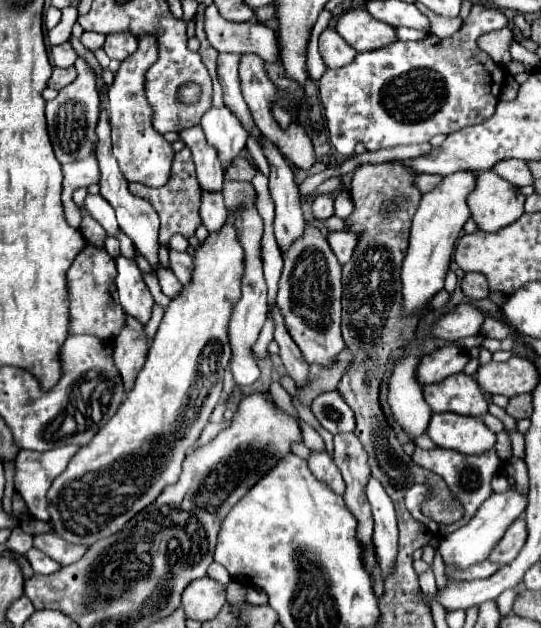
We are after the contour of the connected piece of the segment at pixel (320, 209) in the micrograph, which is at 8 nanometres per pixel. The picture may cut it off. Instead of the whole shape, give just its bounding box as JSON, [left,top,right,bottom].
[312,194,334,220]

